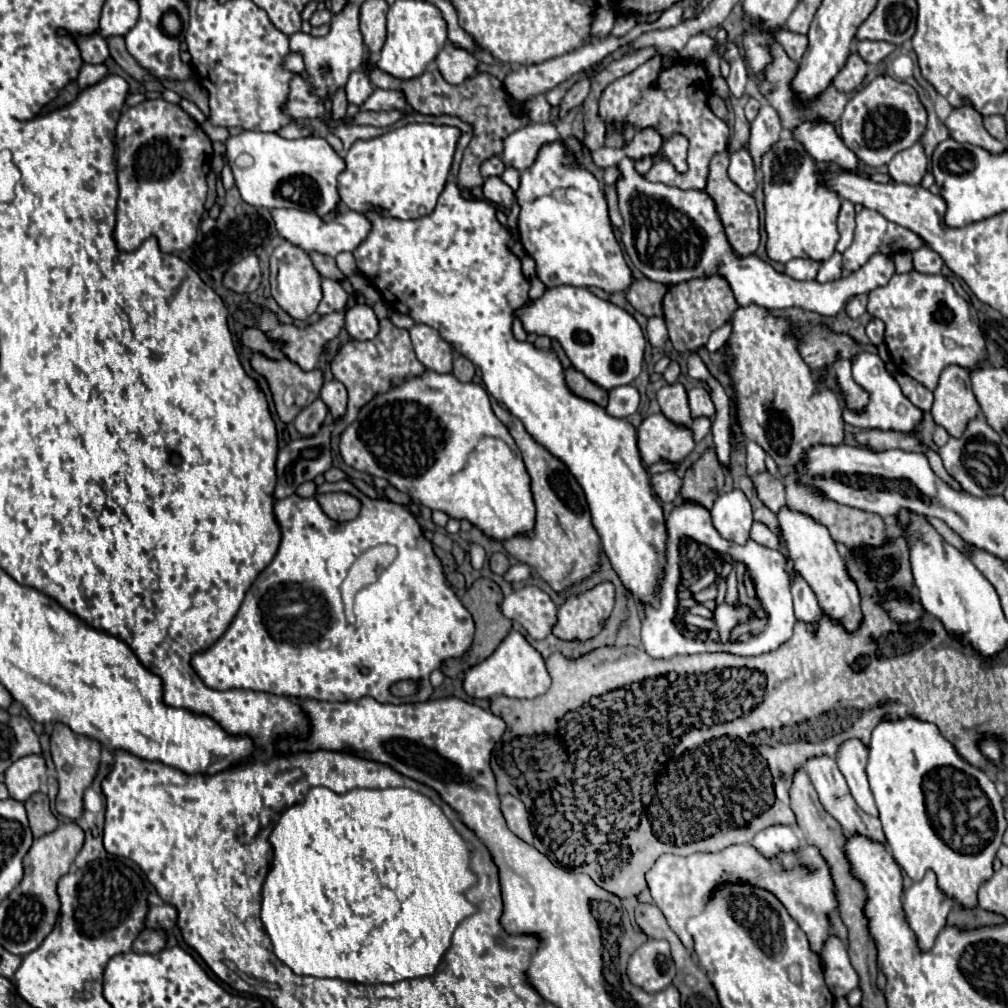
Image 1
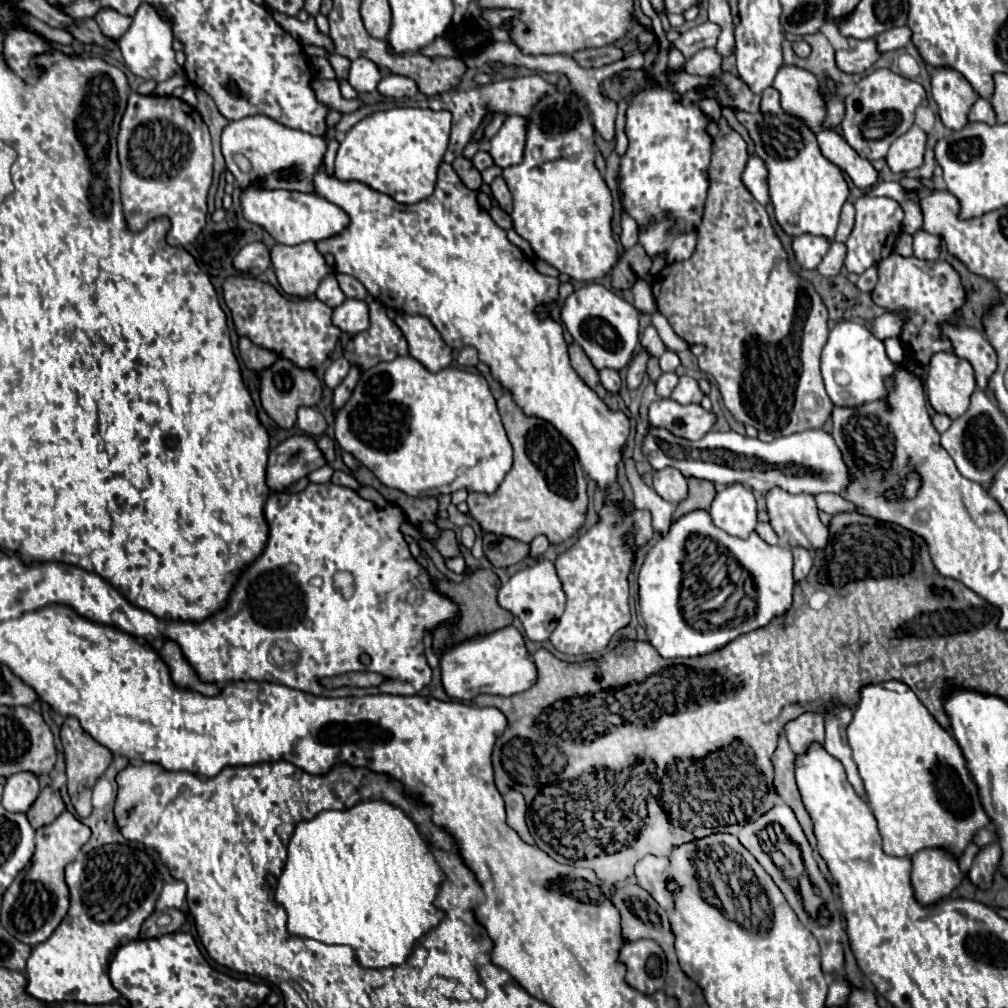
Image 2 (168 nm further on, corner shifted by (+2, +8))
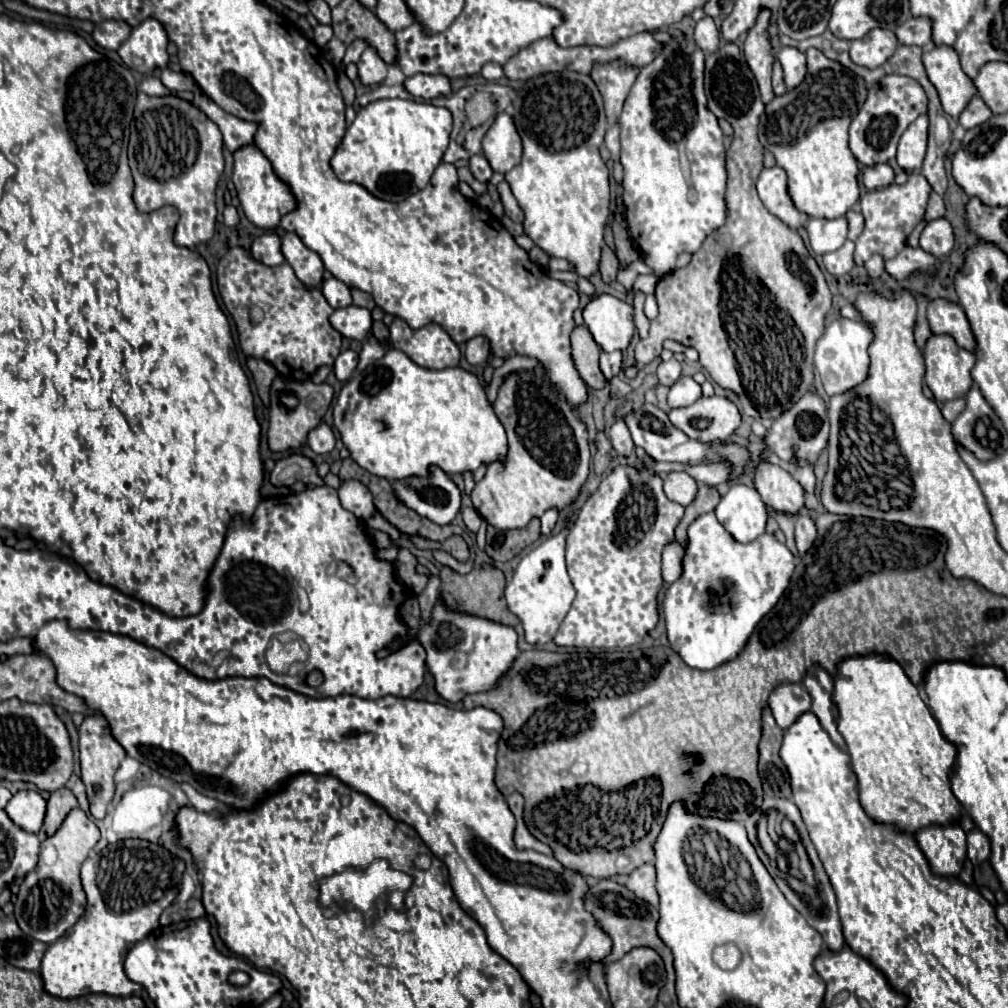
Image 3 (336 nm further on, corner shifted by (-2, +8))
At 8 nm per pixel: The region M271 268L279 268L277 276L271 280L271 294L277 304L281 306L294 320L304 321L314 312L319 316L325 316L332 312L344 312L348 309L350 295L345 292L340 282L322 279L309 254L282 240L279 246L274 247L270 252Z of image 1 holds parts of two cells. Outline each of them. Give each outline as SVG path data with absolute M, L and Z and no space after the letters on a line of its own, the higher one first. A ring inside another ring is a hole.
M282 240L279 246L274 247L270 256L271 268L279 268L277 276L271 280L272 297L294 320L306 320L316 312L322 301L322 276L313 265L309 254L287 240Z
M324 278L322 279L322 301L316 313L325 316L332 312L344 312L348 309L349 299L350 295L345 292L340 282Z

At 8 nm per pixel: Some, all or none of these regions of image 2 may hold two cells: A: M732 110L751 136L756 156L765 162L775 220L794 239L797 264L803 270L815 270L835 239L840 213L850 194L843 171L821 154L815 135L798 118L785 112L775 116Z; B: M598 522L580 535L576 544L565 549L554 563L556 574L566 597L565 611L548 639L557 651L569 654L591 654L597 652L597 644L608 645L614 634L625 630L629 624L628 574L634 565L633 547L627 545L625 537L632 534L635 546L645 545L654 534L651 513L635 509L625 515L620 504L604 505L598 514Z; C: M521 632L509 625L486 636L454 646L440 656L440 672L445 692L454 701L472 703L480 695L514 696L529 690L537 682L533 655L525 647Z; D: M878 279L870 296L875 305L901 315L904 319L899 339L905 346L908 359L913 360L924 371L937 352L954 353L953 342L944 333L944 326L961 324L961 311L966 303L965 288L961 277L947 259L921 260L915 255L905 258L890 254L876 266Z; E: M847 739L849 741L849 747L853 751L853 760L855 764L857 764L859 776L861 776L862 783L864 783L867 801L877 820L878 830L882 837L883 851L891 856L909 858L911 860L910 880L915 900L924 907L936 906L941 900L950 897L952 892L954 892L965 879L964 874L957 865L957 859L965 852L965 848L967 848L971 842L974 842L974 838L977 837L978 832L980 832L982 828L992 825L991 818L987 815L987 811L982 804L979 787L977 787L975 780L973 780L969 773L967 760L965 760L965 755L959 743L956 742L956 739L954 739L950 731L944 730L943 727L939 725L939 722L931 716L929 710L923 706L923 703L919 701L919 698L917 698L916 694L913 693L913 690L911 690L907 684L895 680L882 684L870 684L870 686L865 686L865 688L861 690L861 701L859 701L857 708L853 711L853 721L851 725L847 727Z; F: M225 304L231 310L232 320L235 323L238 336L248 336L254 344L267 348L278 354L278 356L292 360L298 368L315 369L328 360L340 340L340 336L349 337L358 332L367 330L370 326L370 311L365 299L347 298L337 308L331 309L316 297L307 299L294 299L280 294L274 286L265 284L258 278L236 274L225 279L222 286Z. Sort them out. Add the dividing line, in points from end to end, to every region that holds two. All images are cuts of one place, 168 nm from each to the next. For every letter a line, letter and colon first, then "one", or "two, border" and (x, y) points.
A: two, border (794, 239), (798, 235), (812, 234), (823, 236), (830, 242)
B: one
C: one
D: one
E: two, border (909, 858), (920, 849), (930, 847), (944, 848), (956, 859)
F: two, border (333, 309), (331, 320), (343, 335)

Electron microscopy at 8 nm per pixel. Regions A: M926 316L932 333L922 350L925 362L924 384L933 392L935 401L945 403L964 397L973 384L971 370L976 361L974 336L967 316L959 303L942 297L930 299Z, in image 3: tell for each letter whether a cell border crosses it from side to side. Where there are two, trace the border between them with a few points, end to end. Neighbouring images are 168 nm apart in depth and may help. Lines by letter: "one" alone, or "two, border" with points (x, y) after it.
A: two, border (932, 333), (947, 332), (958, 344), (973, 352)

